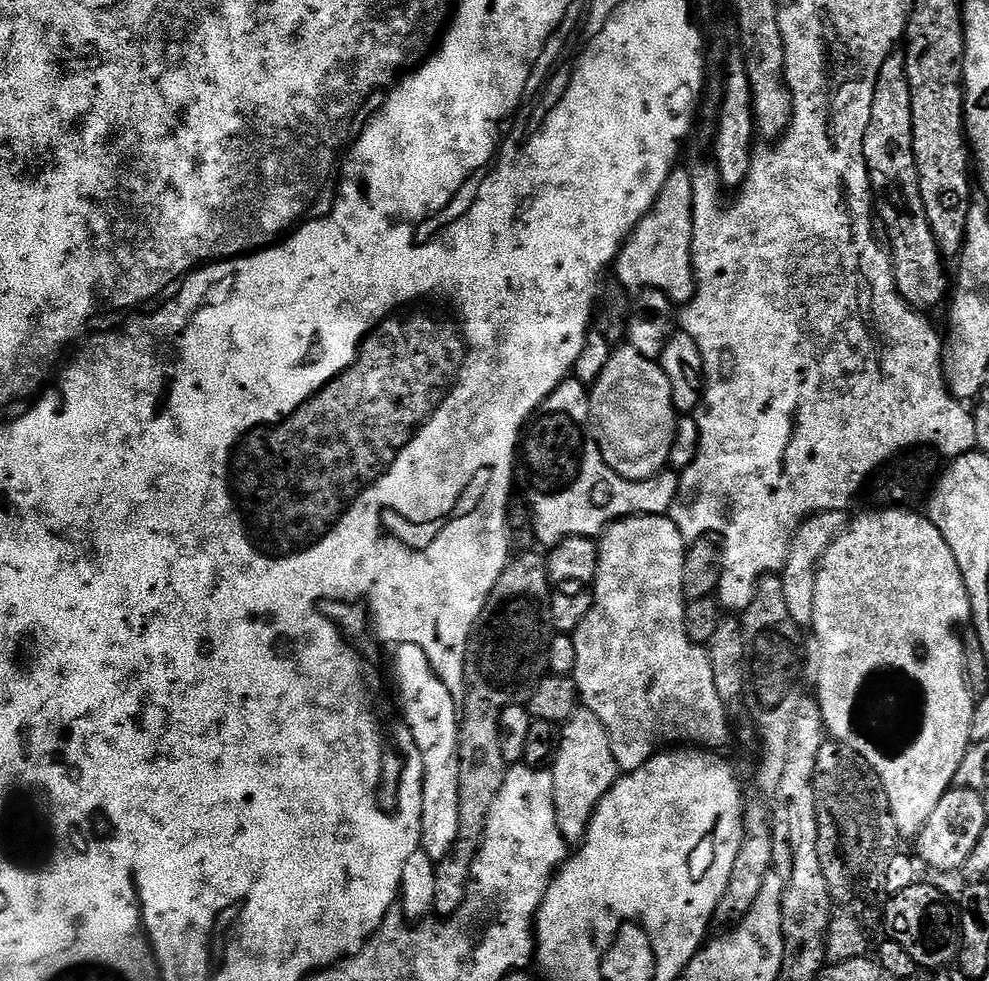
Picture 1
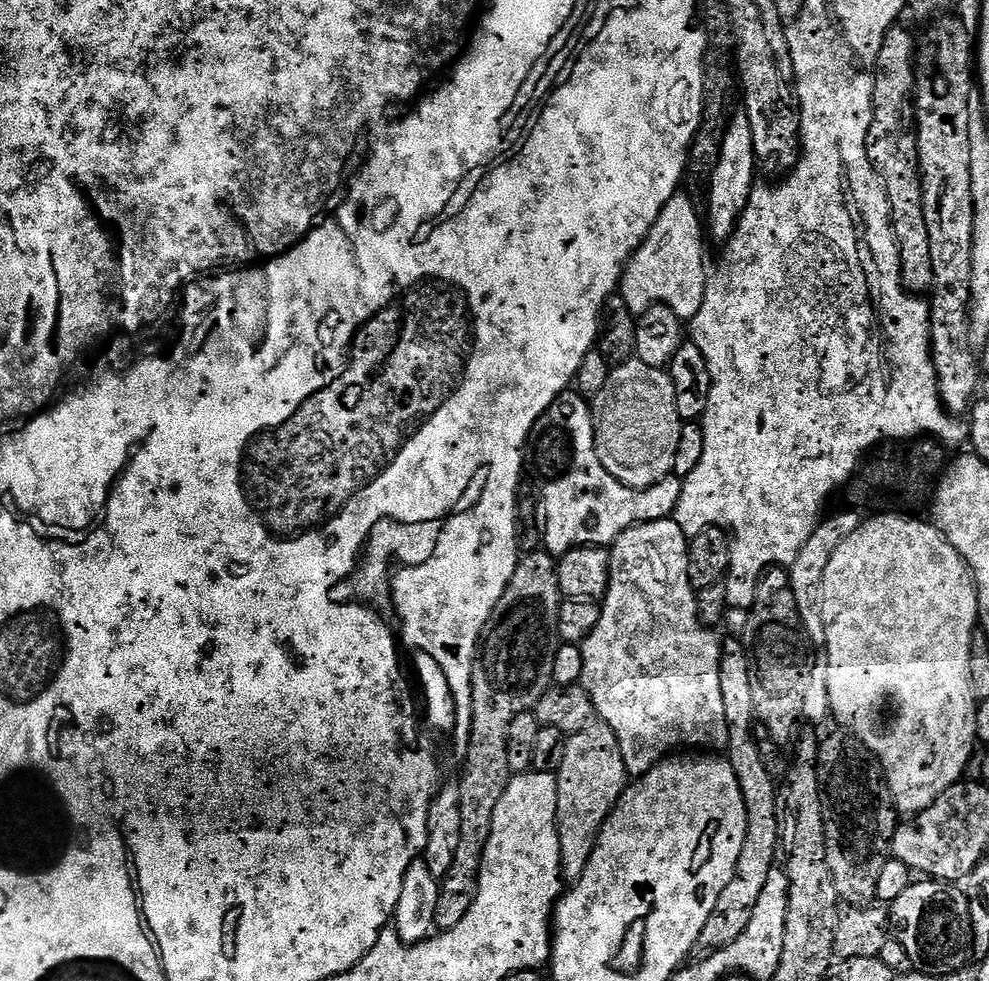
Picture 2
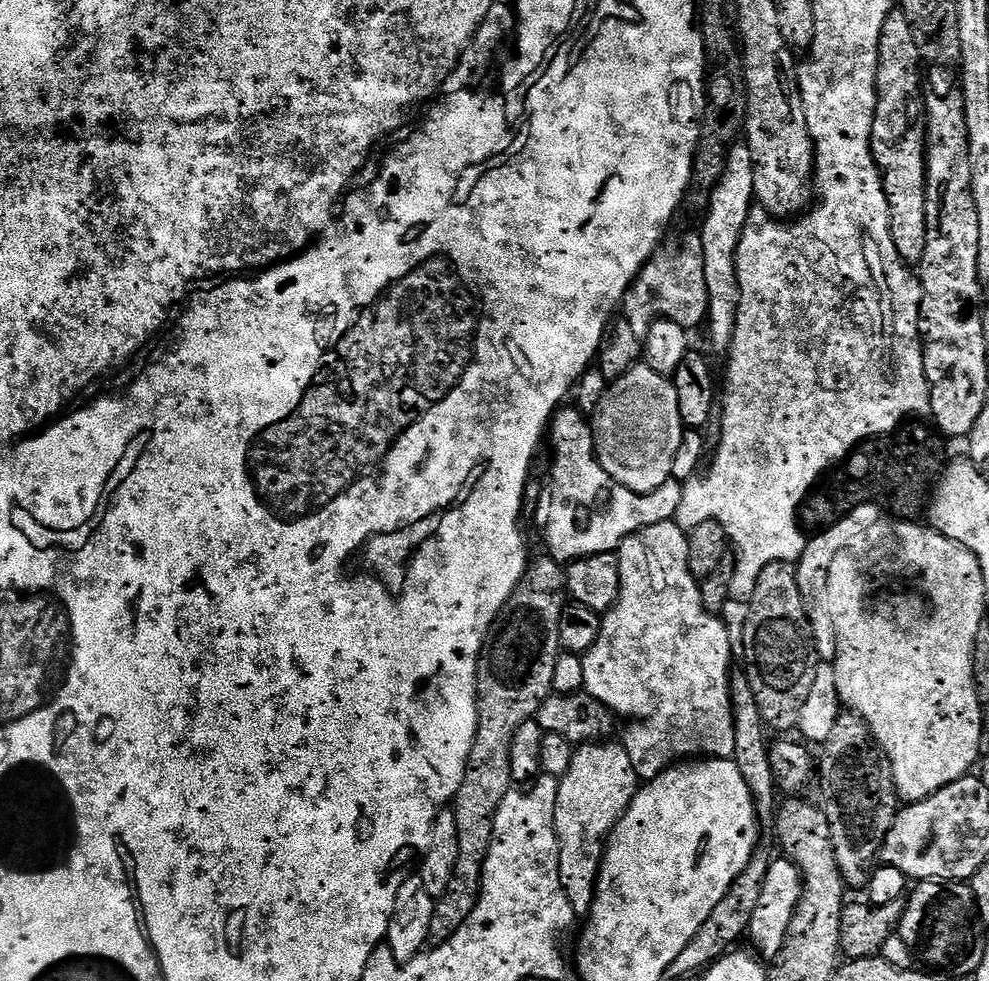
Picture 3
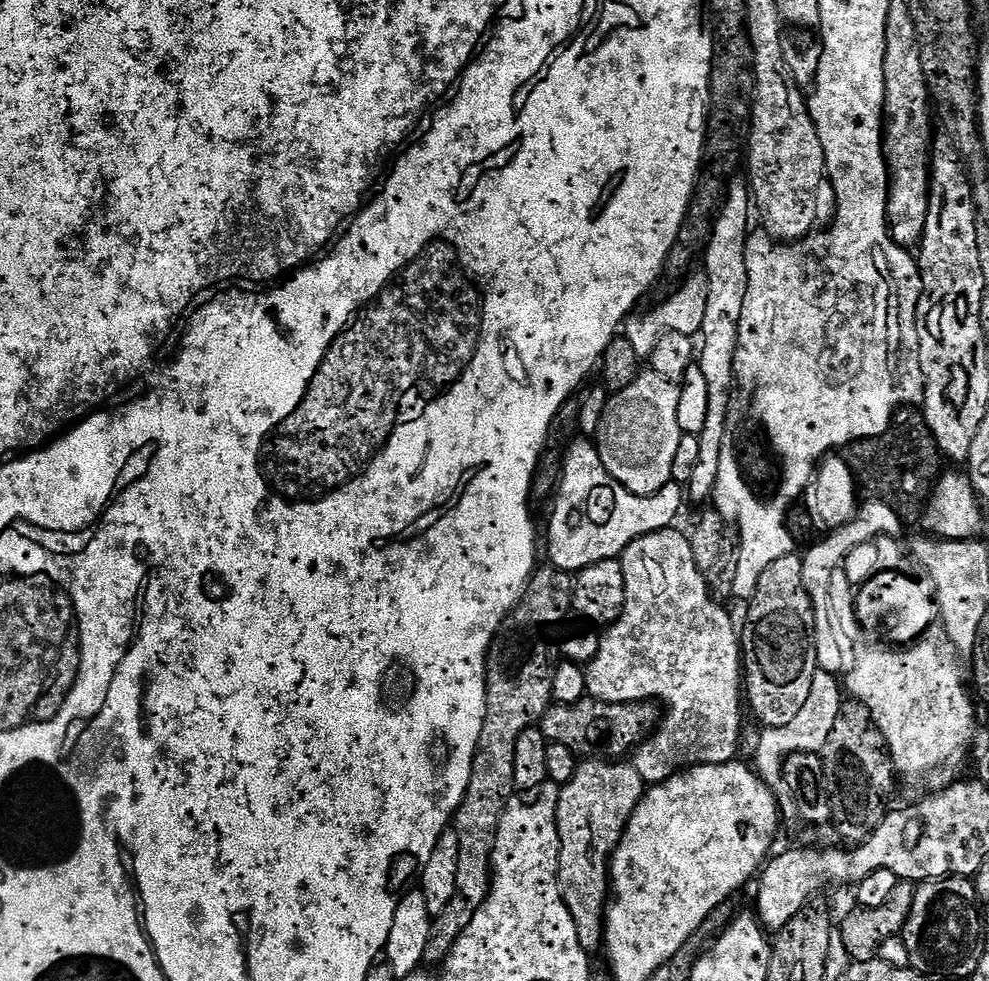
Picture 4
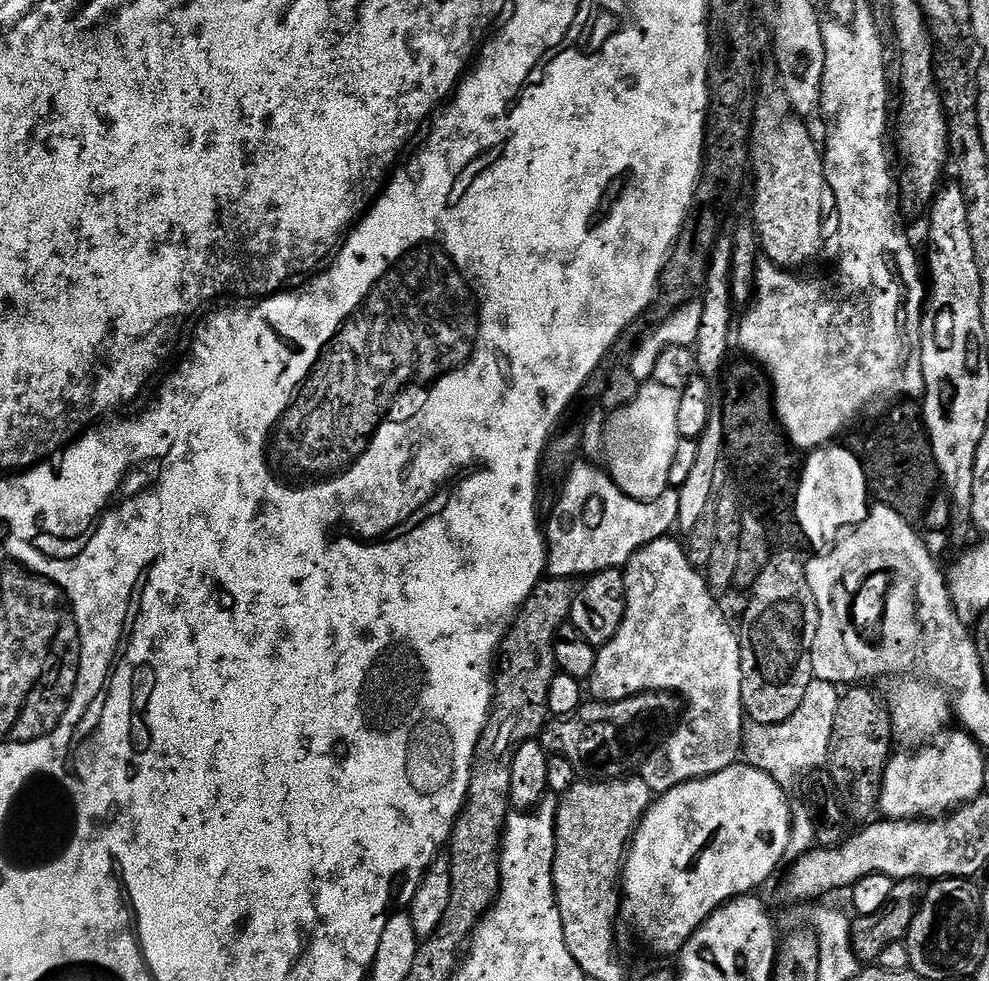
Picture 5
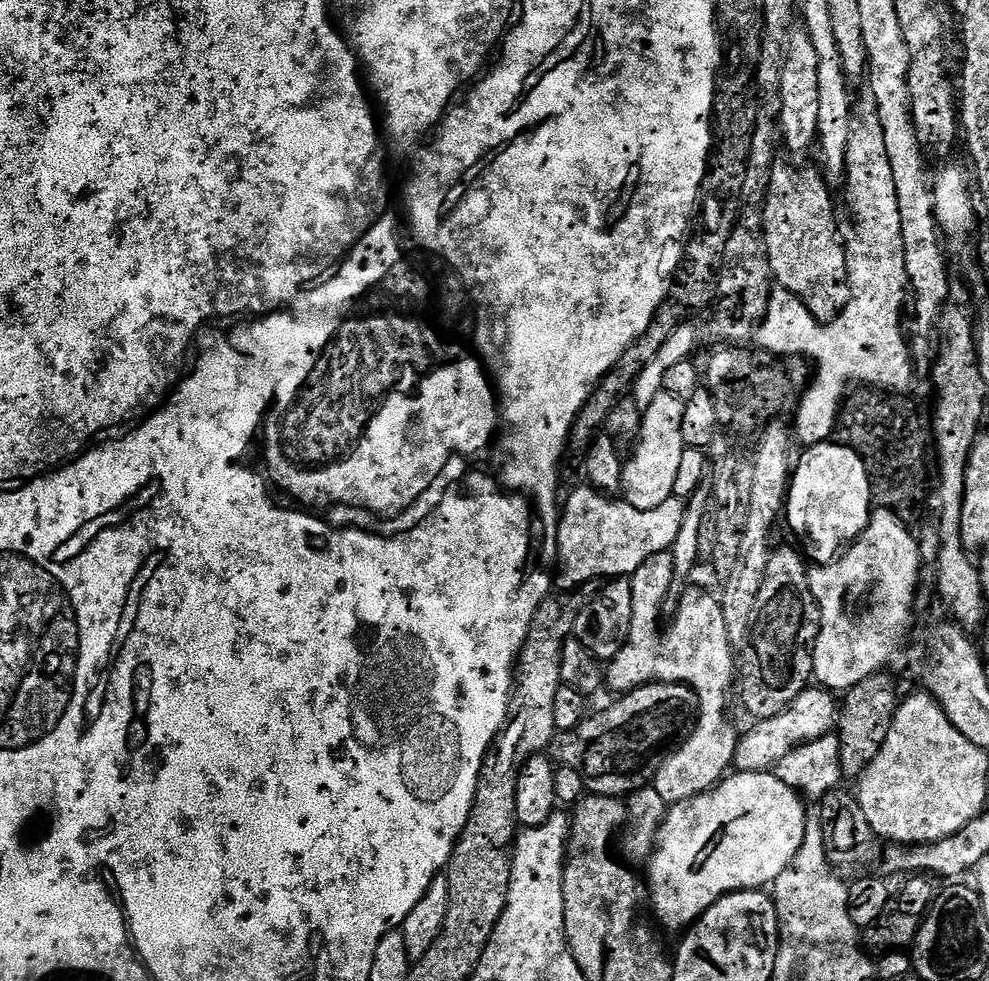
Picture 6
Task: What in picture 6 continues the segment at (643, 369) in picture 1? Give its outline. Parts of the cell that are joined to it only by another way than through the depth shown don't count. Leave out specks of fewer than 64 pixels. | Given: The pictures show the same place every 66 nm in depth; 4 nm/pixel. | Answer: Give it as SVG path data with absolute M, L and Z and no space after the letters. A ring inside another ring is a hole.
M663 391L658 393L654 402L650 402L648 408L643 409L640 436L636 439L635 448L631 449L630 455L624 460L620 487L622 498L634 506L634 510L654 510L662 506L662 502L673 499L674 481L685 450L682 438L684 405L685 401Z

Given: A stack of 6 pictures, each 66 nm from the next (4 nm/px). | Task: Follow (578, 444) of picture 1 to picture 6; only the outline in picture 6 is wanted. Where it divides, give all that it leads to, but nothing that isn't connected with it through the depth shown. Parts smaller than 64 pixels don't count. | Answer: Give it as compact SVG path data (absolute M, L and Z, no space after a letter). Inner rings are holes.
M591 486L576 488L559 509L560 523L556 526L556 560L558 584L564 590L605 578L631 578L650 558L669 551L682 530L685 501L675 498L662 502L654 510L634 510L623 498L598 492Z

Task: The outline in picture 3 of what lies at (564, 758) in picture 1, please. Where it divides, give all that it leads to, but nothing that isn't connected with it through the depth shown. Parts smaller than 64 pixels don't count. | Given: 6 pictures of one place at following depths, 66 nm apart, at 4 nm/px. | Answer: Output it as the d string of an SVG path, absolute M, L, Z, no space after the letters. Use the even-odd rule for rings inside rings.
M612 742L579 745L570 762L570 770L559 777L554 827L560 843L560 881L570 906L580 918L587 917L596 896L596 880L600 877L606 841L642 784L623 743L608 743Z

